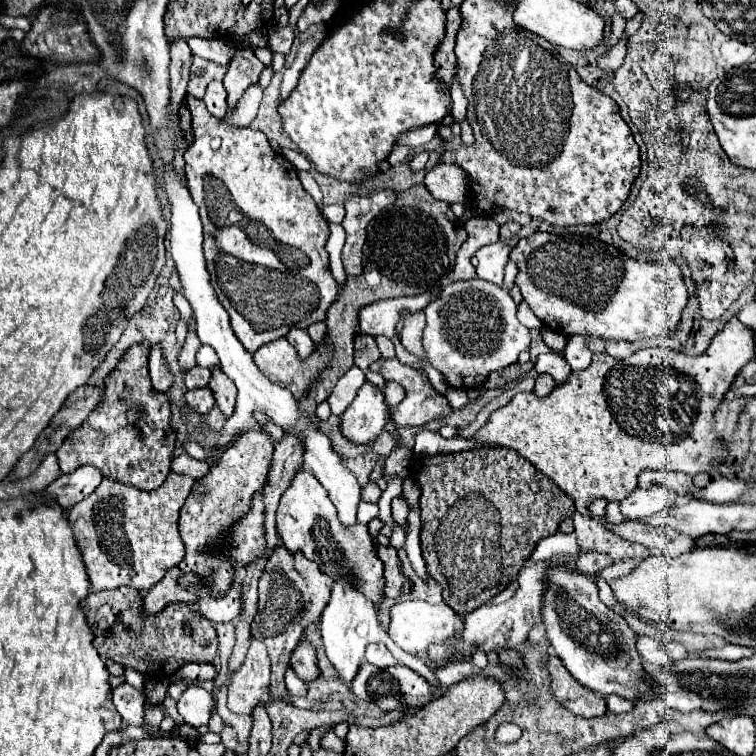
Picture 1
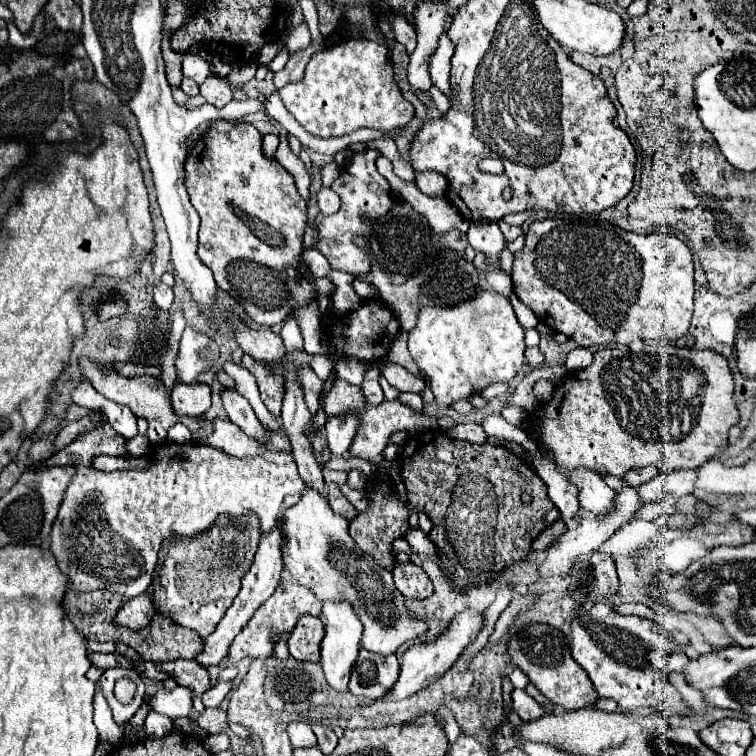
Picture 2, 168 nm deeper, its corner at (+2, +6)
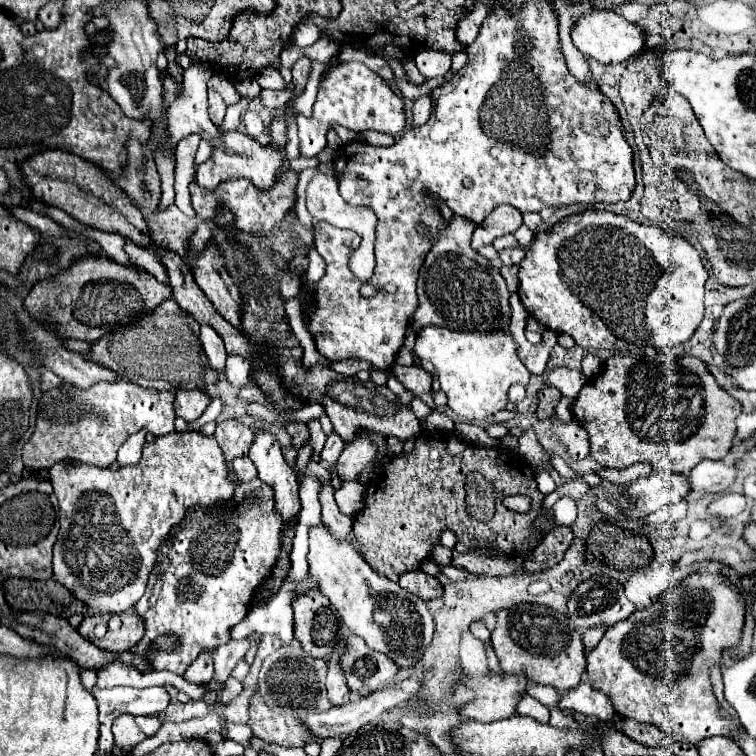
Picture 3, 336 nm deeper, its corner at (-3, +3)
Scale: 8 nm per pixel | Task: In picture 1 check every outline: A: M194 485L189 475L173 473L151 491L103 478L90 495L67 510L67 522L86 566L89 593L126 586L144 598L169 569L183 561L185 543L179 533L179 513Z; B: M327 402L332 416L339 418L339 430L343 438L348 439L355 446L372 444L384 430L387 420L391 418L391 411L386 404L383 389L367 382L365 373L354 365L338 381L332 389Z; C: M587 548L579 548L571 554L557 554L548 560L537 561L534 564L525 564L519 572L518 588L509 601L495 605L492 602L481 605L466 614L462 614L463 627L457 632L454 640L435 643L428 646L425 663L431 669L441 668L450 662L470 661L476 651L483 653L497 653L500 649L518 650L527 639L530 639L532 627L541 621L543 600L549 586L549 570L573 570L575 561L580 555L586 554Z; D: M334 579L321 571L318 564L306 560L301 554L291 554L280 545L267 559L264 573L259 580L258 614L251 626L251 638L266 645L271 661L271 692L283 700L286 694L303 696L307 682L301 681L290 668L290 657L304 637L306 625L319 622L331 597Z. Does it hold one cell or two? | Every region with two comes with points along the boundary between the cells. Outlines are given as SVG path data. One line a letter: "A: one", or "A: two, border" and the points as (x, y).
A: one
B: two, border (367, 382), (357, 391), (340, 418)
C: one
D: two, border (288, 665), (284, 672), (284, 684), (289, 693)

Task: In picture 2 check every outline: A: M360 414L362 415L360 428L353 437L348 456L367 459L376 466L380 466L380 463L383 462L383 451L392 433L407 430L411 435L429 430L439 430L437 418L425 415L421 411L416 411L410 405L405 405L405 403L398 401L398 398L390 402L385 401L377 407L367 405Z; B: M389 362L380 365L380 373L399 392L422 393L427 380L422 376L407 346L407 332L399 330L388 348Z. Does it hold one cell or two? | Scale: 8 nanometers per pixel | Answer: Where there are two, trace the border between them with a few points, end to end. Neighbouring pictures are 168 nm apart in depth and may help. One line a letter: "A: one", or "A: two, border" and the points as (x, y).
A: one
B: two, border (389, 362), (400, 364), (410, 372), (421, 375)

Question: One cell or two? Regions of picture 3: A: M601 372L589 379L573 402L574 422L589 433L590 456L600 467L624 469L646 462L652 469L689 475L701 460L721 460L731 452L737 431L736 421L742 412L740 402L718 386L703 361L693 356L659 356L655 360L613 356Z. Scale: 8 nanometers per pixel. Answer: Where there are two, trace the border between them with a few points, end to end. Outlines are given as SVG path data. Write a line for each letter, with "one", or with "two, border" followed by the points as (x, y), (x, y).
A: one

